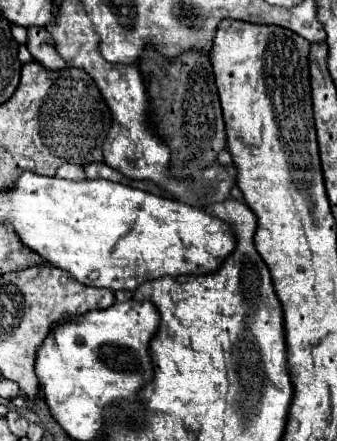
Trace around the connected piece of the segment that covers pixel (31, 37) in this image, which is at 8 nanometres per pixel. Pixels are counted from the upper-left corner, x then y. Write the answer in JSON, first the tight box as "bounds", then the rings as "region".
{"bounds":[26,27,66,69],"region":[[[28,27],[28,41],[26,41],[28,51],[36,61],[40,61],[46,69],[64,69],[66,61],[58,55],[56,43],[46,27]]]}

